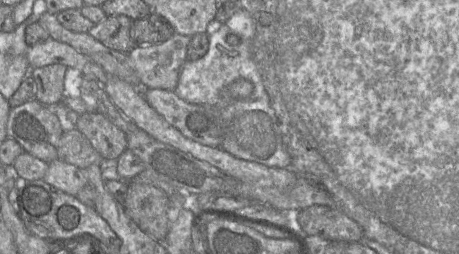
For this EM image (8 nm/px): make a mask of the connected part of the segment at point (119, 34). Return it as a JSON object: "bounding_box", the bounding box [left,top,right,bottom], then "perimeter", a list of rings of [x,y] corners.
{"bounding_box":[88,16,135,53],"perimeter":[[[106,16],[94,24],[88,34],[110,49],[129,53],[135,46],[134,40],[129,37],[132,22],[126,16]]]}

